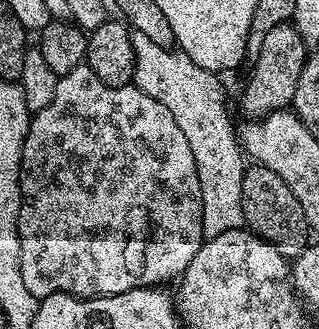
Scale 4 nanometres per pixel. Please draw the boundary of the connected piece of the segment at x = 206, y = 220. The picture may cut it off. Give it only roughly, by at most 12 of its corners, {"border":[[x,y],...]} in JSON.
{"border":[[133,33],[134,85],[194,152],[205,239],[244,226],[246,154],[224,86]]}

